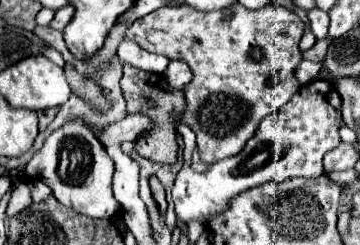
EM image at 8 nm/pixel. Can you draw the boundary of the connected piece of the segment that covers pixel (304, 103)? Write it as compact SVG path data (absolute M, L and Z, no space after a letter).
M317 79L313 83L303 85L285 107L267 115L241 153L212 164L203 173L195 173L191 167L192 151L196 147L195 133L185 125L179 127L179 135L183 137L185 145L185 163L175 177L171 191L177 215L185 223L189 223L191 219L207 223L209 215L221 213L233 195L239 195L249 187L257 187L267 181L281 183L293 177L319 177L323 173L323 155L329 149L337 147L337 143L341 143L337 133L339 125L341 97L331 83Z

